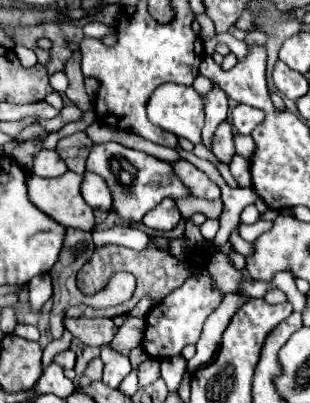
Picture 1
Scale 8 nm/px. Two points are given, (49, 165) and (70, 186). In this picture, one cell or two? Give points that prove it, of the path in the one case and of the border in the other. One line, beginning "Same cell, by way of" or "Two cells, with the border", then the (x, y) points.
Two cells, with the border (30, 173), (34, 175), (39, 175), (40, 177), (54, 178), (64, 175), (64, 173), (66, 173), (66, 171), (69, 170)

